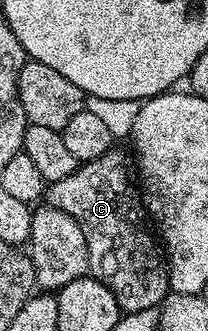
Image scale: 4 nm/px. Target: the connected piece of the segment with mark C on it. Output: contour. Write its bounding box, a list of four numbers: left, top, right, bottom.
[43,149,147,253]

